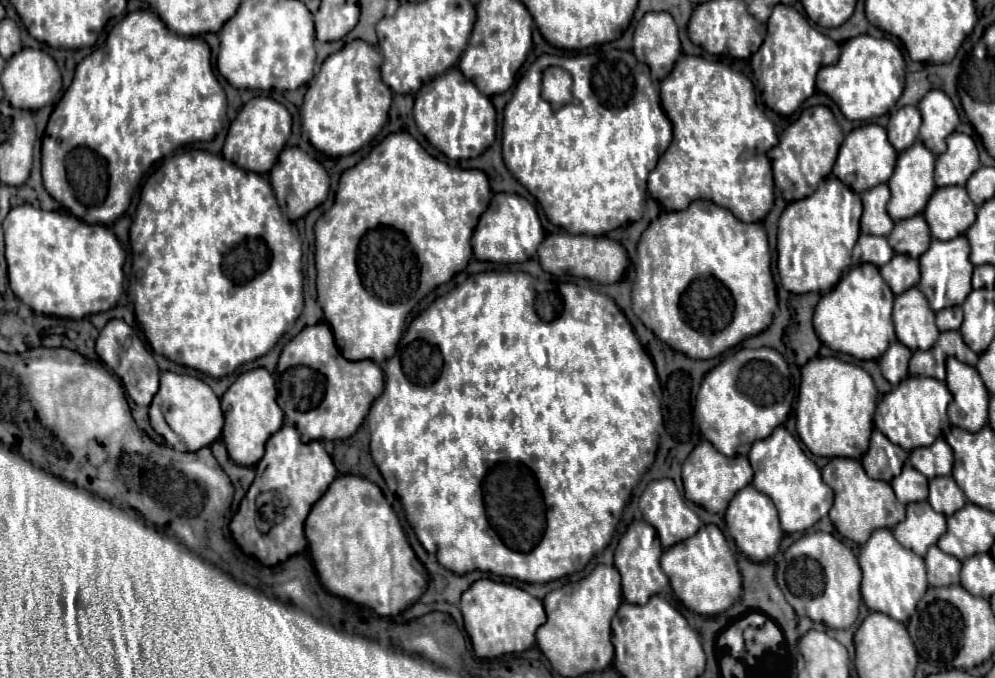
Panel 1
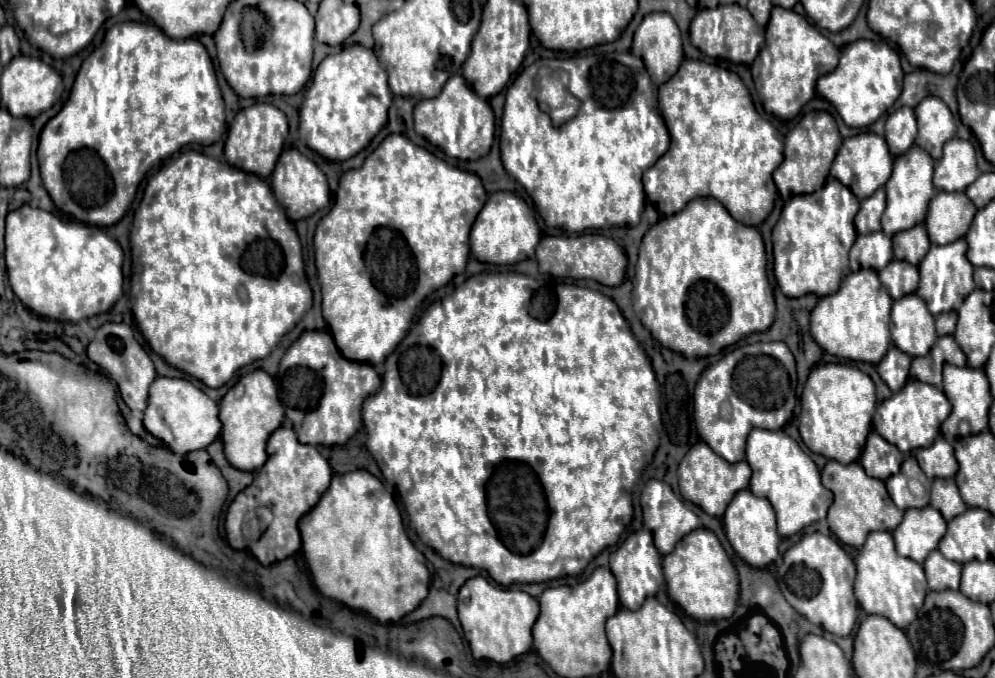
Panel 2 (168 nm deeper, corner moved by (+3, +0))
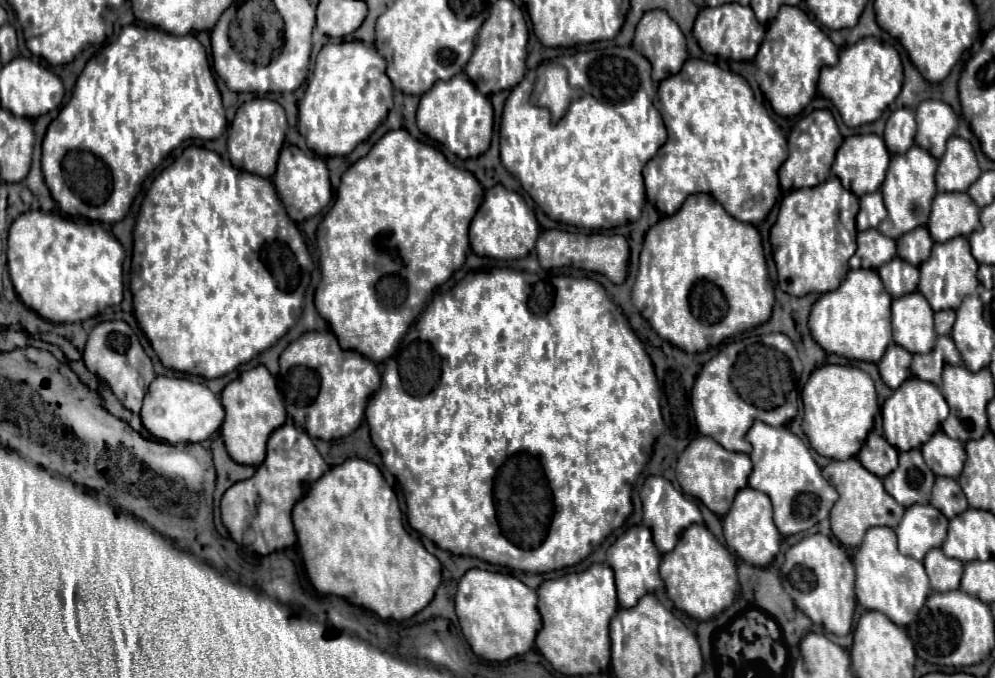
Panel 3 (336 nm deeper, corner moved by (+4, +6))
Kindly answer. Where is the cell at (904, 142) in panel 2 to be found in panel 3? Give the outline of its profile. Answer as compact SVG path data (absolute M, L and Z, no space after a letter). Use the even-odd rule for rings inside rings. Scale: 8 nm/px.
M897 109L885 123L885 145L889 153L905 153L913 145L915 137L915 111L913 109Z

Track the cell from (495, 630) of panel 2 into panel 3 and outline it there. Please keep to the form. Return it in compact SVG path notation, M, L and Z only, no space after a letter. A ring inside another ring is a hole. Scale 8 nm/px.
M469 569L459 581L455 597L455 611L465 639L477 657L489 661L507 661L533 647L535 633L541 625L535 605L537 593L519 579L483 569Z

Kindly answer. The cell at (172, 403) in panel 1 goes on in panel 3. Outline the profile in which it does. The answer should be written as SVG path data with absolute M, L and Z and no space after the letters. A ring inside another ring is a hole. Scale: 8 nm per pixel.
M155 377L151 383L151 393L143 401L141 421L145 429L161 441L175 443L201 443L219 431L223 423L223 405L217 395L213 395L205 385L193 383L183 377Z

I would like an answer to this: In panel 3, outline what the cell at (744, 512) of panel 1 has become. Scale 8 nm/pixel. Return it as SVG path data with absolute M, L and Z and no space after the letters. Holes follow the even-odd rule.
M751 487L741 489L735 495L735 501L733 501L729 513L723 517L723 537L725 537L725 543L743 561L757 565L757 567L767 567L779 553L779 543L781 543L781 533L777 531L777 527L773 523L773 505L771 505L769 497Z

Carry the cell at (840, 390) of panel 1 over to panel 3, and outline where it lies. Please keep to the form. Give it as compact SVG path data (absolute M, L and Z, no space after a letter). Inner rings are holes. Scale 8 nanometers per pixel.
M823 365L817 367L801 393L803 399L803 431L811 447L831 459L855 457L873 427L875 413L879 411L873 379L851 365Z

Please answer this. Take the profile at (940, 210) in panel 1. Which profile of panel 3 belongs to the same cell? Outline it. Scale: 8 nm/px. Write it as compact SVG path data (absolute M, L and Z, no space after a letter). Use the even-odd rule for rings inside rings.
M937 193L931 205L927 229L933 241L947 241L947 237L967 237L979 229L979 207L967 193Z

